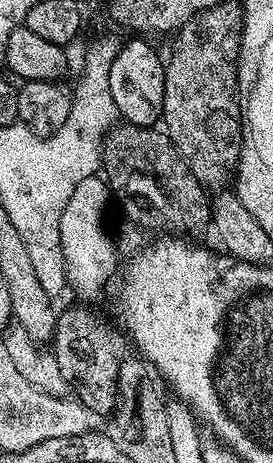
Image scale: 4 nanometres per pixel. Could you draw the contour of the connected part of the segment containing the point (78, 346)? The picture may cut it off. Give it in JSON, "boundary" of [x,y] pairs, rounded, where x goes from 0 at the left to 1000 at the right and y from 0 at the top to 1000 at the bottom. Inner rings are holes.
{"boundary":[[[297,661],[311,663],[253,663],[212,678],[187,756],[282,868],[344,898],[396,898],[429,877],[429,814],[462,734],[432,708],[429,717],[363,674],[326,665],[337,661]]]}

